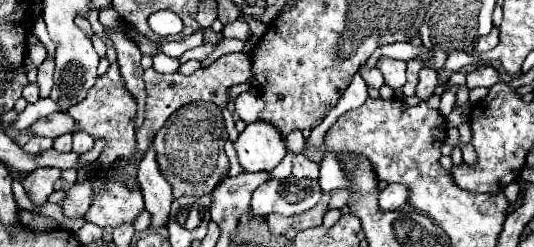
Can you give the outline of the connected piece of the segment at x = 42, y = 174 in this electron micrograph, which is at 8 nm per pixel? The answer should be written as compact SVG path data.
M37 168L23 180L23 186L29 192L33 204L39 206L39 204L47 202L49 194L53 192L53 184L59 178L61 178L59 168Z

